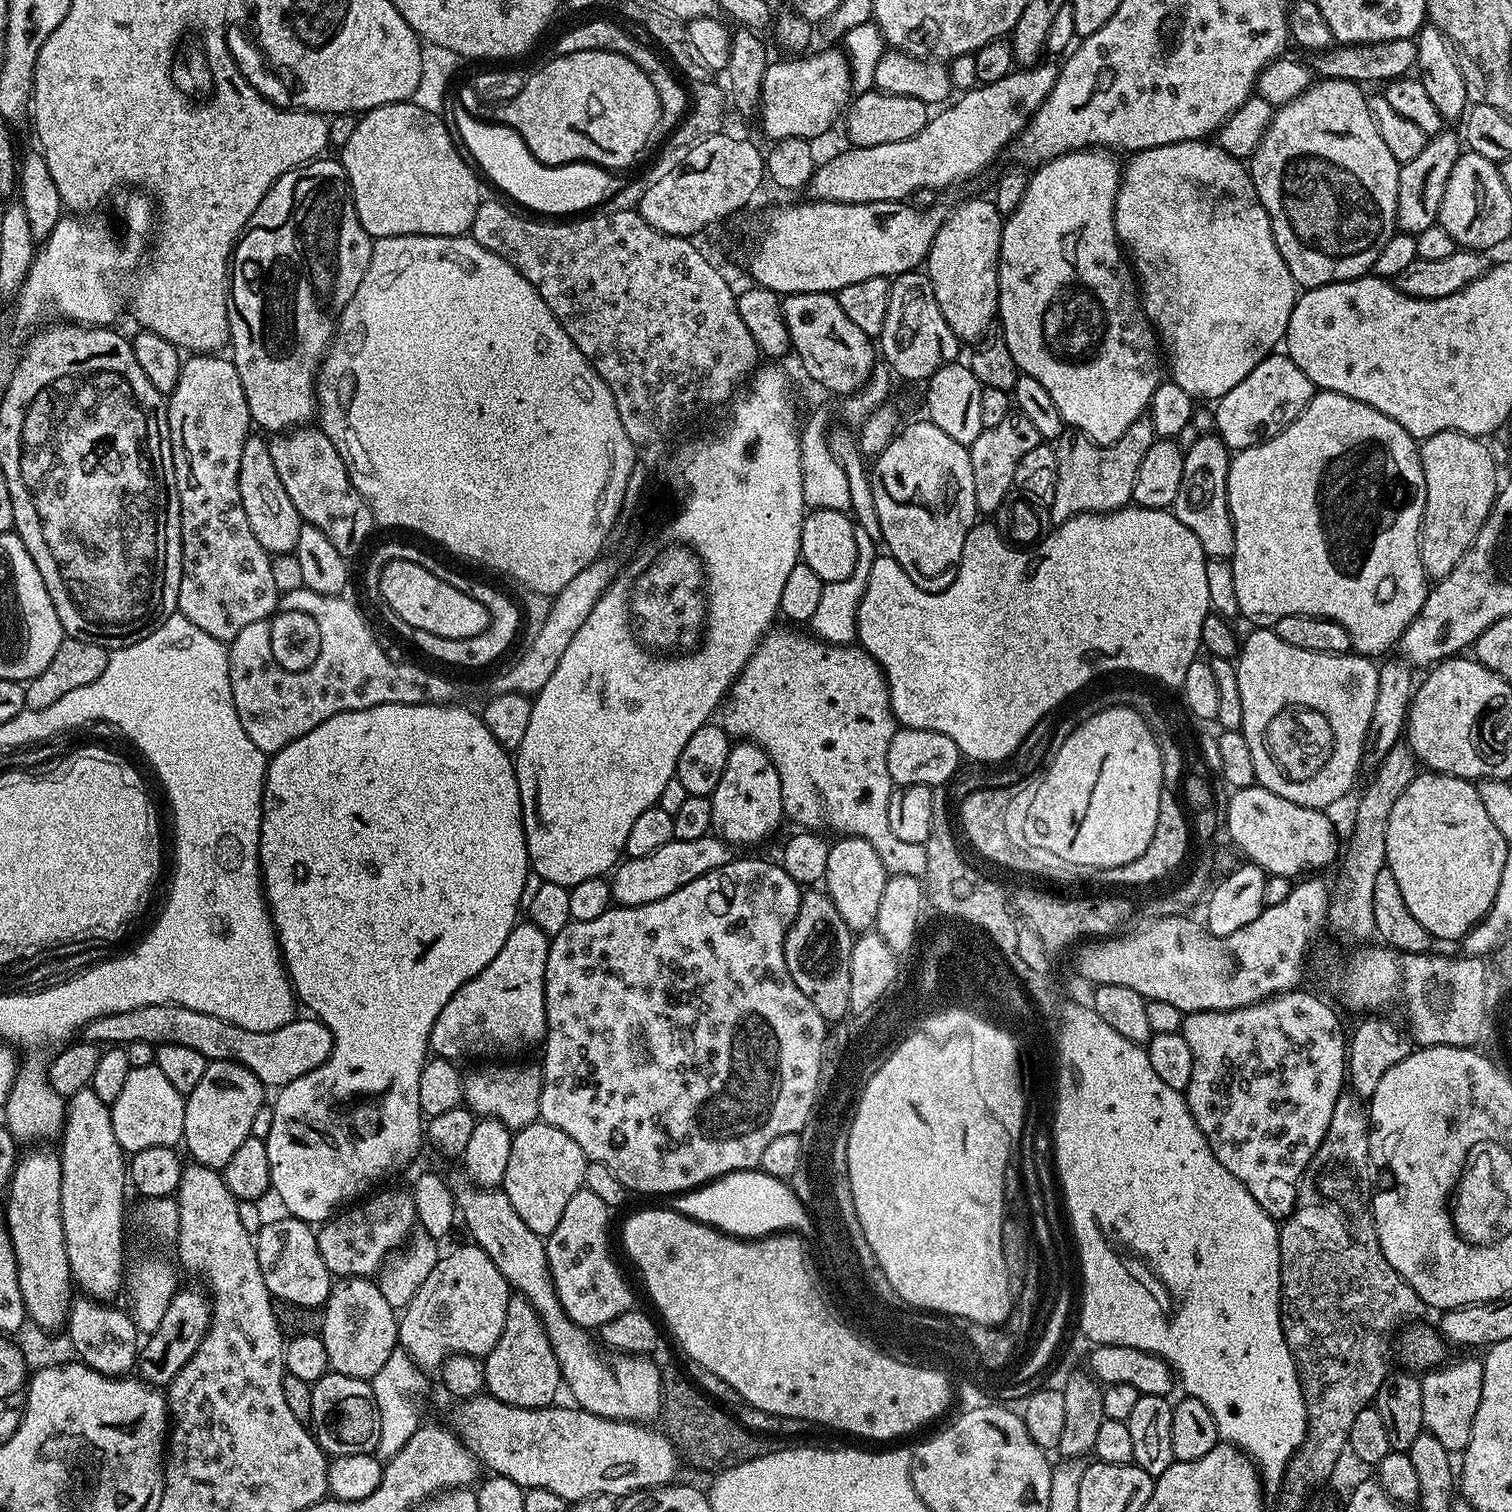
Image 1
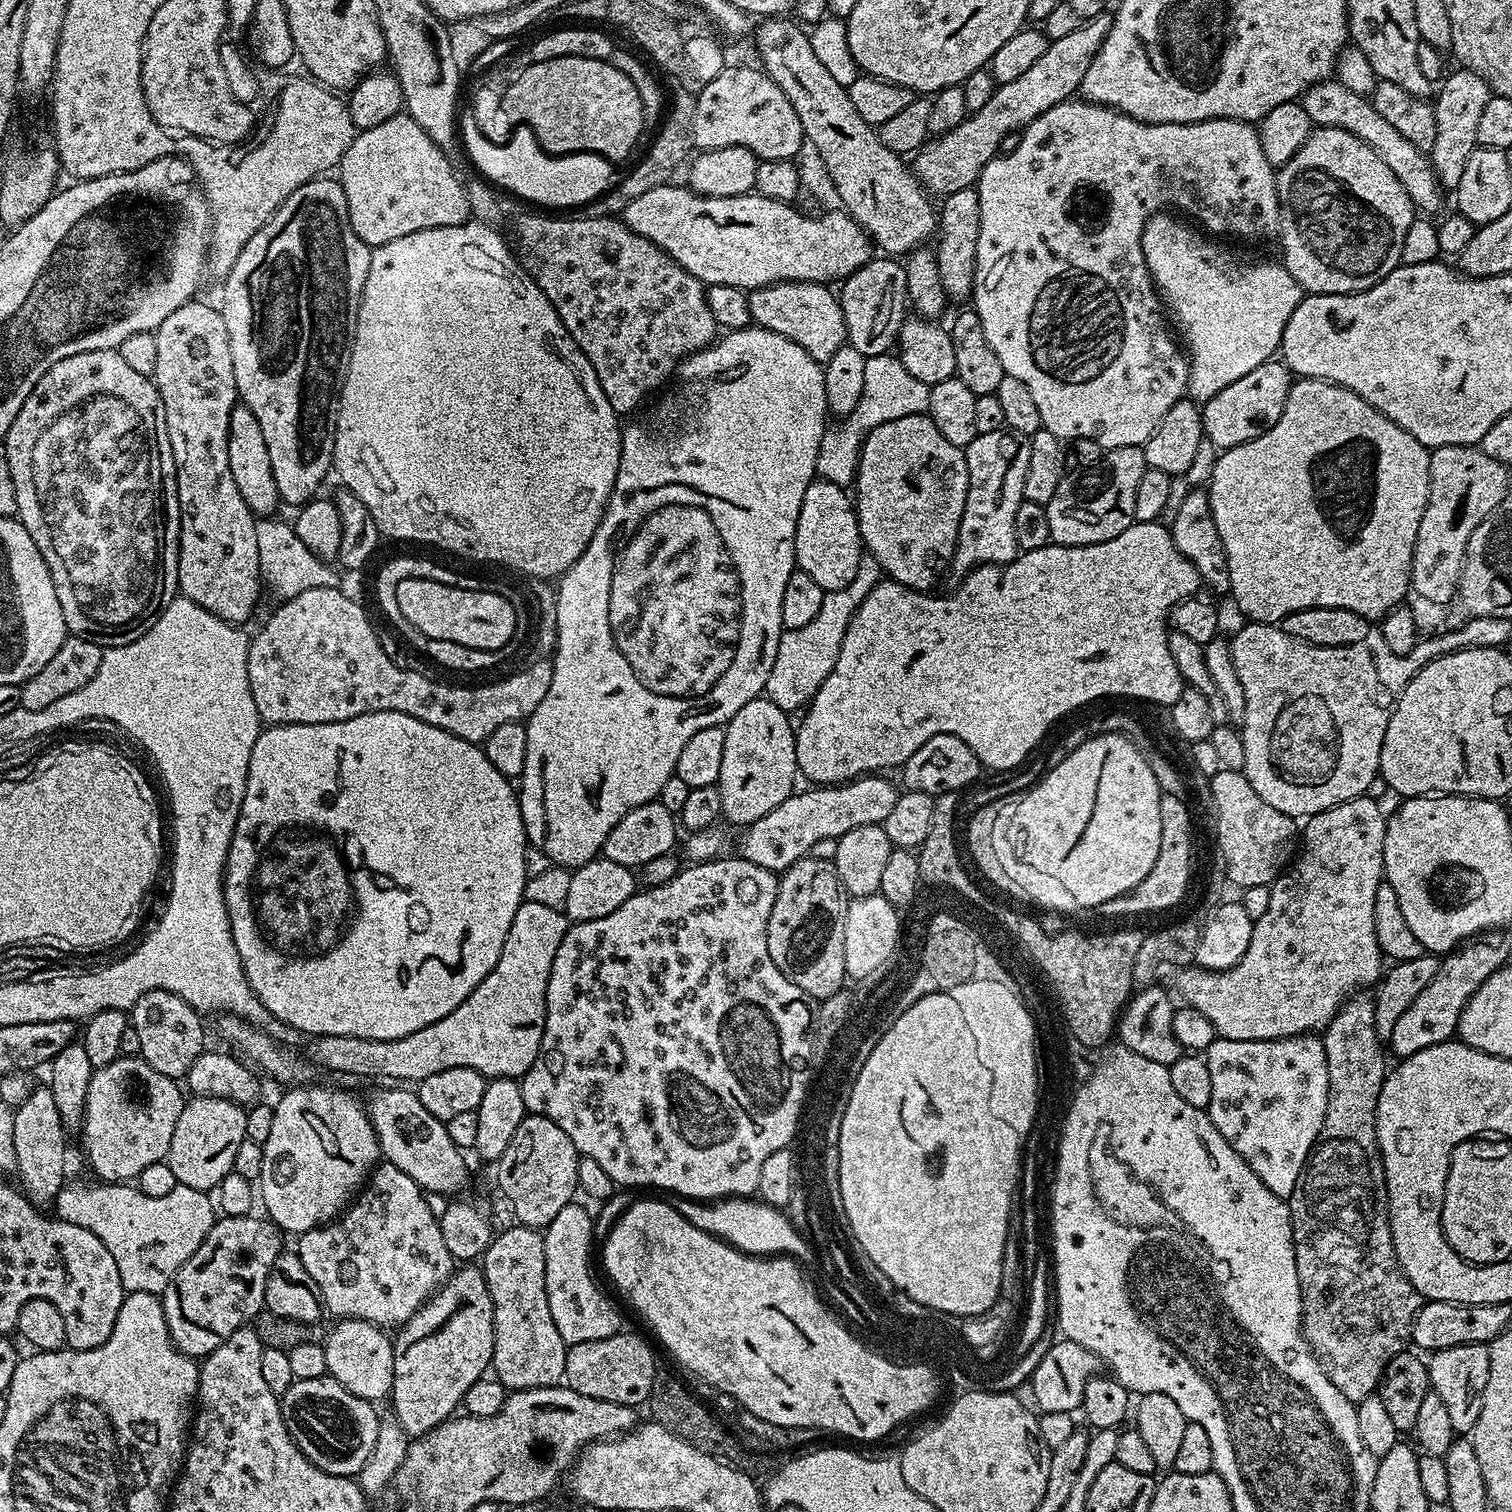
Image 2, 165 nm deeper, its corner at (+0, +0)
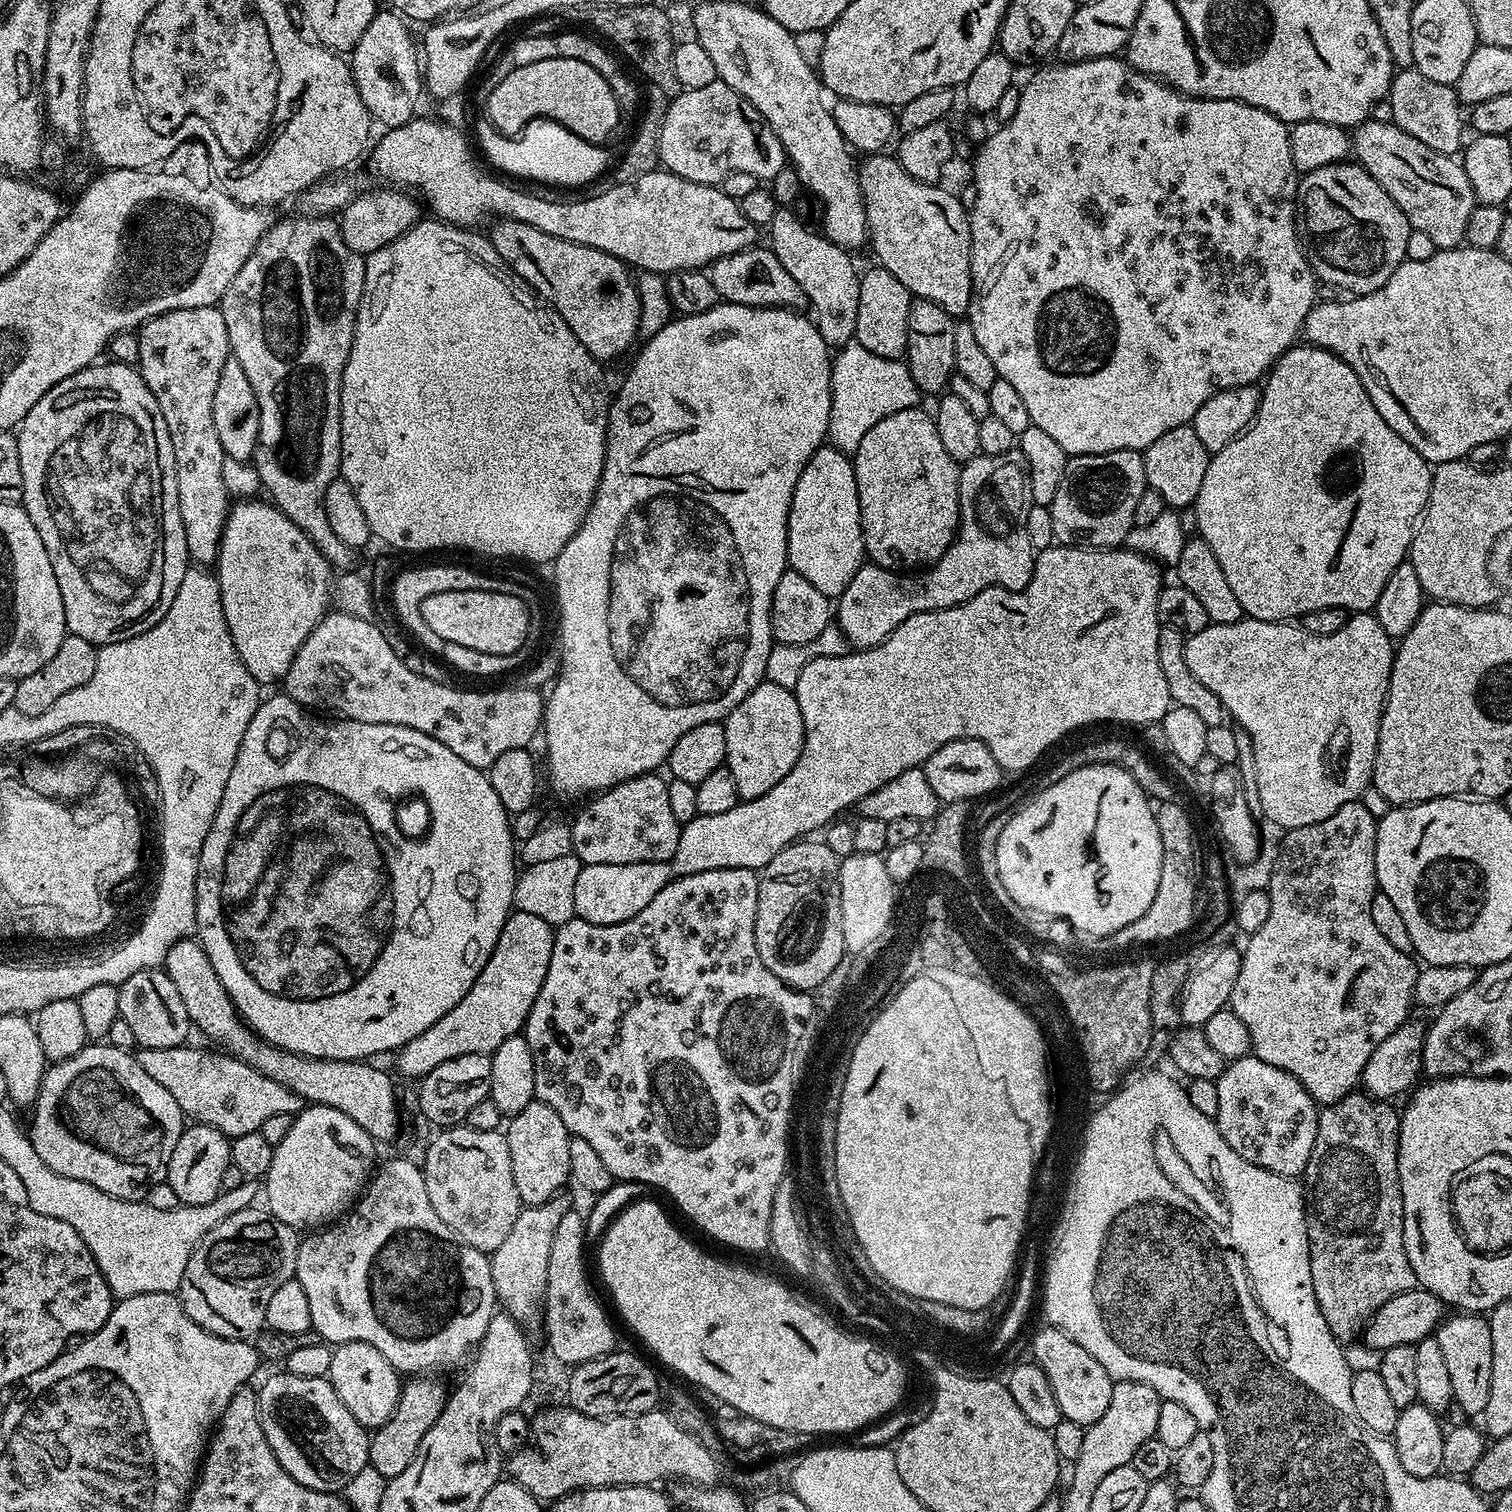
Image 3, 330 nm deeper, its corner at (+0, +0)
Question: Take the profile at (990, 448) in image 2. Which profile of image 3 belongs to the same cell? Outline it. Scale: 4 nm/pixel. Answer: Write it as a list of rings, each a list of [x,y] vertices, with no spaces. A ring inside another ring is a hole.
[[[1013,450],[993,456],[981,454],[967,461],[960,470],[960,527],[956,530],[956,539],[938,563],[919,574],[905,574],[865,562],[860,565],[858,574],[850,578],[850,586],[846,586],[844,593],[835,601],[834,620],[849,645],[856,650],[878,646],[891,632],[898,630],[906,618],[919,612],[941,612],[944,608],[953,608],[987,588],[1021,592],[1030,582],[1037,558],[1030,534],[1026,534],[1026,518],[1032,505],[1028,467],[1021,452]]]

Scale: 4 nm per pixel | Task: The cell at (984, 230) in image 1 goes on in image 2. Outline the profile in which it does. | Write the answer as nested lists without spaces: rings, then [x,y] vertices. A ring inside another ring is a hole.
[[[975,187],[963,188],[954,194],[943,197],[938,208],[938,239],[935,241],[934,251],[938,273],[941,274],[941,284],[949,301],[967,301],[971,297],[974,270],[976,269],[979,225],[980,207]]]

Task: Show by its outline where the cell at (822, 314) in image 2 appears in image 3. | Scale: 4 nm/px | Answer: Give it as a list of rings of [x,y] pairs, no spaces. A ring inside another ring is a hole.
[[[768,246],[743,248],[729,256],[715,260],[707,269],[710,282],[714,282],[714,290],[718,290],[721,301],[742,306],[758,306],[759,308],[790,308],[793,310],[805,303],[805,296],[793,275],[778,262]]]

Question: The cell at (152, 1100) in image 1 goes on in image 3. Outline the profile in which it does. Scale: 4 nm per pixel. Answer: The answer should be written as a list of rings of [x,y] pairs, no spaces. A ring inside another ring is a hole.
[[[89,1042],[84,1045],[81,1052],[74,1054],[69,1060],[53,1063],[42,1078],[42,1086],[38,1090],[34,1111],[36,1111],[36,1117],[33,1118],[32,1125],[27,1126],[26,1133],[32,1140],[34,1150],[38,1150],[38,1158],[42,1158],[42,1162],[46,1162],[46,1166],[50,1166],[54,1174],[62,1174],[78,1182],[90,1182],[90,1186],[98,1186],[98,1190],[119,1200],[143,1201],[155,1184],[163,1184],[167,1181],[170,1154],[174,1154],[174,1146],[178,1146],[178,1138],[184,1133],[186,1127],[186,1117],[184,1111],[178,1106],[178,1102],[174,1102],[172,1095],[159,1082],[154,1082],[154,1078],[150,1078],[146,1070],[142,1070],[135,1055],[126,1050],[118,1050],[107,1042]]]

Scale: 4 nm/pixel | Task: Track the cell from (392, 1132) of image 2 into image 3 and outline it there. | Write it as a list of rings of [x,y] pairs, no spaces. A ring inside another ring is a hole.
[[[199,939],[180,940],[170,946],[162,968],[168,973],[170,982],[174,982],[178,994],[182,994],[193,1029],[197,1033],[200,1031],[206,1039],[213,1040],[216,1043],[213,1045],[219,1046],[227,1055],[246,1062],[266,1078],[274,1078],[274,1082],[286,1086],[309,1105],[321,1104],[342,1110],[342,1114],[354,1118],[354,1122],[358,1122],[358,1126],[362,1126],[373,1141],[392,1140],[399,1134],[400,1108],[396,1105],[396,1088],[382,1069],[364,1060],[310,1058],[266,1042],[241,1018],[240,1009],[234,1006],[218,974],[214,974],[214,966],[210,966],[210,958]]]

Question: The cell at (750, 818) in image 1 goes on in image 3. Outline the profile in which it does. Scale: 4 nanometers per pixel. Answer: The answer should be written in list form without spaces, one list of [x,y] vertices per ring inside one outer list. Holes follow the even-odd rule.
[[[761,682],[723,721],[726,734],[726,767],[734,774],[734,786],[738,788],[741,801],[753,800],[770,786],[778,786],[794,762],[802,754],[804,723],[802,710],[798,710],[796,693],[780,684]]]

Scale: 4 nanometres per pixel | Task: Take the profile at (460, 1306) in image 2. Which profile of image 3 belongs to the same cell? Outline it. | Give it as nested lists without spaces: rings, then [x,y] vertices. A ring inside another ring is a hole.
[[[412,1378],[403,1385],[398,1398],[398,1406],[394,1414],[380,1428],[371,1433],[368,1441],[368,1462],[387,1481],[394,1479],[410,1462],[414,1462],[414,1454],[418,1454],[418,1446],[422,1446],[422,1438],[426,1438],[426,1430],[438,1422],[438,1414],[442,1414],[446,1399],[446,1388],[436,1378]]]

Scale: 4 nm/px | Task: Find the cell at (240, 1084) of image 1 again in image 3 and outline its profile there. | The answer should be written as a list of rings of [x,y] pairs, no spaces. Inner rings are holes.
[[[195,1122],[189,1123],[184,1133],[178,1138],[178,1146],[174,1146],[174,1154],[170,1154],[170,1166],[168,1167],[167,1184],[173,1188],[174,1194],[178,1194],[181,1204],[190,1206],[202,1206],[214,1202],[214,1198],[220,1195],[225,1187],[224,1175],[230,1172],[232,1162],[232,1146],[229,1137],[222,1134],[214,1126],[206,1126]]]

